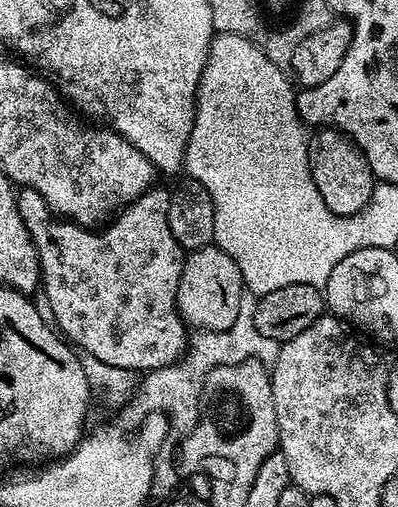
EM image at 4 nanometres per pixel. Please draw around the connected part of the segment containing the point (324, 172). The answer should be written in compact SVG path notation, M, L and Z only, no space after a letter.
M322 127L318 133L309 138L308 159L310 174L316 183L316 191L320 191L320 199L332 211L341 217L350 217L365 207L376 184L374 173L362 150L336 128Z

